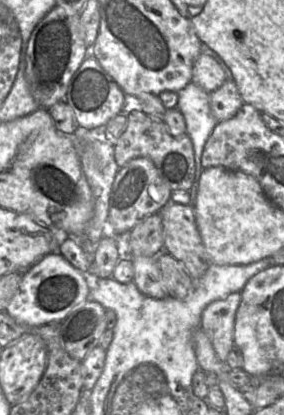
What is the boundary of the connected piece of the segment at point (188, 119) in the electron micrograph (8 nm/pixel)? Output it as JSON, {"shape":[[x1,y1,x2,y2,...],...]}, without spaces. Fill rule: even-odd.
{"shape":[[193,82,178,92,177,109,184,116,186,133,193,144,195,179,183,198,179,198,179,194,170,194,170,203,192,205,202,170,201,156,204,145,218,121,211,112,210,93]]}

